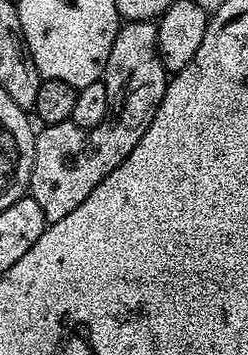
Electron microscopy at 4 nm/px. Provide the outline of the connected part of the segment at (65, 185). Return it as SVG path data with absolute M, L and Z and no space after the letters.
M125 21L122 24L121 30L115 35L111 55L107 55L103 80L107 87L109 113L99 127L84 129L67 119L63 123L44 126L37 133L28 196L33 197L39 207L43 207L46 222L52 223L63 219L63 215L71 215L71 211L75 211L75 207L79 207L79 203L83 203L83 199L87 199L87 195L91 195L91 191L95 191L95 187L99 187L99 183L103 183L103 179L107 179L107 175L111 175L111 171L115 171L115 167L119 167L119 163L131 155L131 151L135 151L135 143L143 139L143 131L147 131L167 84L167 74L157 50L157 26L154 22Z

